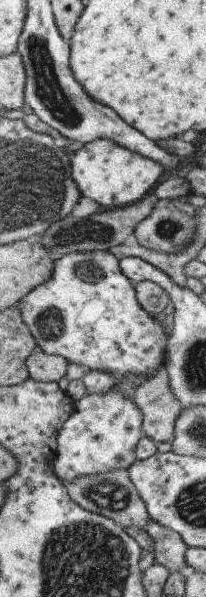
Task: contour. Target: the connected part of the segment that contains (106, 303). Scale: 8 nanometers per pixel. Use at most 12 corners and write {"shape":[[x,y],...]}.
{"shape":[[110,250],[64,254],[18,304],[45,353],[149,379],[163,323]]}

